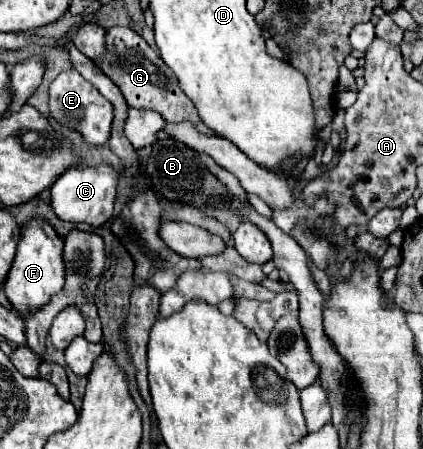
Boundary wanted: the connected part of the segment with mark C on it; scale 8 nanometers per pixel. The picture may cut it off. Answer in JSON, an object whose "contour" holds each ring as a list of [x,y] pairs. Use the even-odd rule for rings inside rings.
{"contour":[[[89,166],[67,170],[59,180],[51,186],[51,208],[55,216],[63,222],[73,224],[91,224],[93,228],[103,226],[113,216],[113,200],[115,200],[117,176],[109,166]]]}

